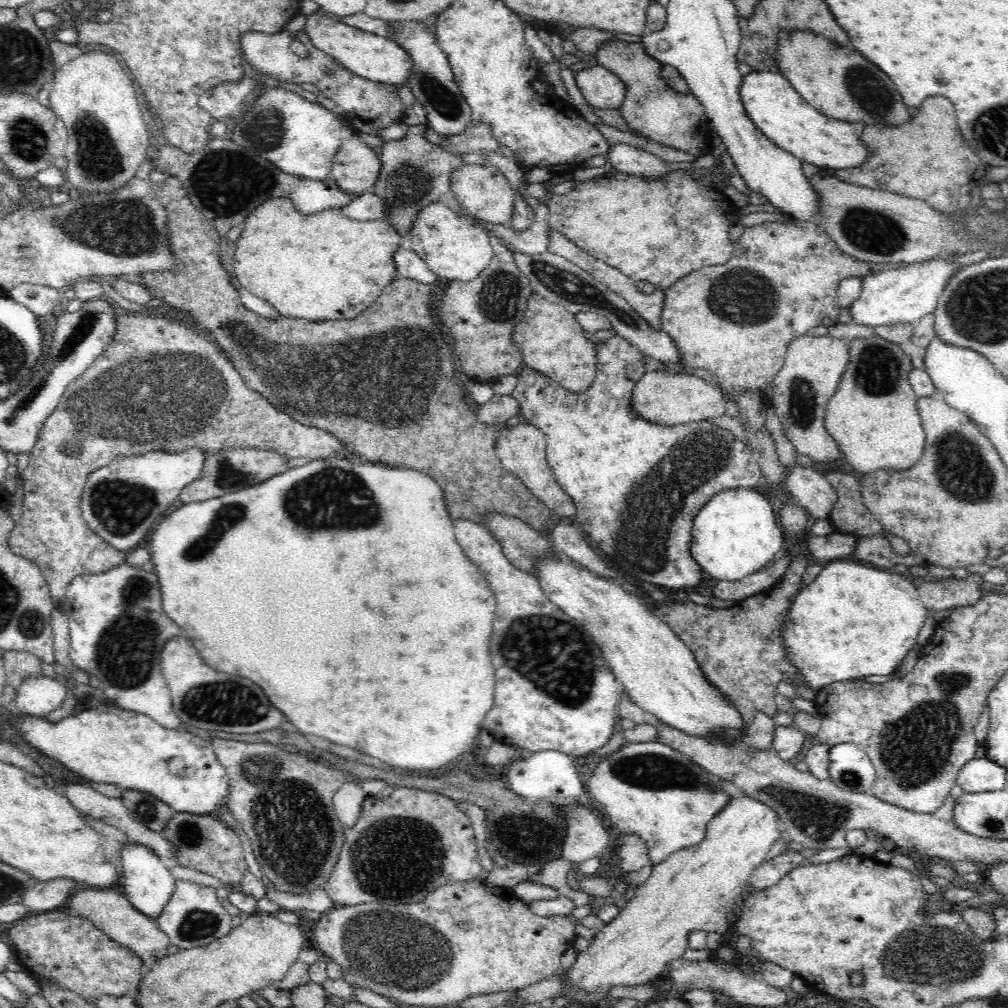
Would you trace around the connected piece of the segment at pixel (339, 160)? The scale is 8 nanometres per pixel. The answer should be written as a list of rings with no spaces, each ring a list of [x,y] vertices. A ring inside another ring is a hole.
[[[346,134],[341,147],[334,157],[329,177],[333,178],[344,192],[361,195],[362,193],[371,190],[373,184],[379,177],[382,165],[377,150],[373,149],[360,139],[358,134]]]

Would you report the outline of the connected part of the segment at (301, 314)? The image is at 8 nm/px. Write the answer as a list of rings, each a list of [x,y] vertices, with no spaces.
[[[286,197],[271,198],[254,209],[246,216],[244,228],[236,242],[234,257],[234,272],[236,280],[242,287],[248,289],[254,296],[261,298],[267,304],[271,304],[280,315],[294,319],[305,319],[320,323],[326,320],[352,320],[362,311],[365,311],[381,294],[382,289],[397,276],[397,268],[393,259],[393,254],[400,247],[401,234],[388,223],[384,218],[380,220],[354,220],[344,216],[339,208],[326,209],[316,214],[302,214],[297,211],[292,200]]]

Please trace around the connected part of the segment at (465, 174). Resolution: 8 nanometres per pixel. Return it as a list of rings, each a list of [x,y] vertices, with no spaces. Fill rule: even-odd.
[[[464,164],[452,172],[450,178],[451,195],[455,196],[463,209],[488,224],[508,224],[514,216],[515,192],[509,180],[499,168],[488,165]]]

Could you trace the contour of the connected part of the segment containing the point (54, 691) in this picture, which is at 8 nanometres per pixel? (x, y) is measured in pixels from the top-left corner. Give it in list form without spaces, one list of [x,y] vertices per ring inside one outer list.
[[[30,676],[16,691],[16,710],[21,716],[42,716],[58,710],[66,700],[66,689],[60,679]]]

